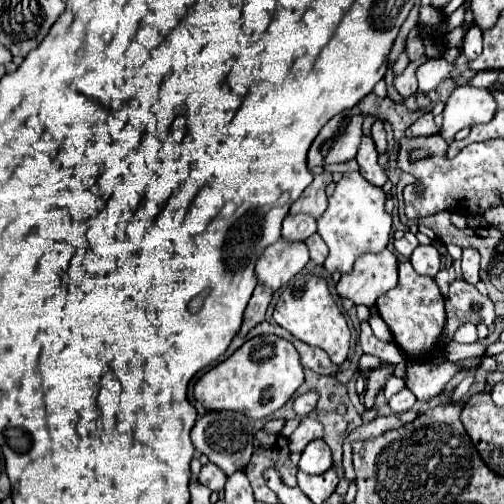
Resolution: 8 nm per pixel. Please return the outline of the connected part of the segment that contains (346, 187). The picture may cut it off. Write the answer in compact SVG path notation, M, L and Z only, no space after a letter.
M345 173L337 183L335 193L329 197L327 211L317 219L319 235L329 247L329 257L325 259L325 269L329 273L341 271L349 273L353 263L363 253L379 253L387 247L391 235L391 215L383 209L385 193L363 179L361 173Z

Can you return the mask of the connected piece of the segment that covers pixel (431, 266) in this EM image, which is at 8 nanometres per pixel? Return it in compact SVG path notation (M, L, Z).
M419 245L413 255L411 255L411 265L419 275L427 275L427 277L435 277L439 273L439 263L441 257L437 253L437 249L433 245Z

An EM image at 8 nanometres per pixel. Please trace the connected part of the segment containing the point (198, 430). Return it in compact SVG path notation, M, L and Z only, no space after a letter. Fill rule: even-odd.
M213 411L197 419L193 431L191 431L191 441L195 449L203 455L209 457L225 475L231 475L235 471L245 471L247 461L251 459L253 453L253 429L251 421L243 413L233 413L233 411Z

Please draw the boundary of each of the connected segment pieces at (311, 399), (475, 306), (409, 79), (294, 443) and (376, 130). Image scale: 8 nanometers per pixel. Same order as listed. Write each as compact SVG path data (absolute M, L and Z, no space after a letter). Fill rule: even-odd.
M309 391L309 393L303 393L295 399L293 403L293 409L297 411L297 415L307 415L313 411L313 407L317 405L319 401L319 393L317 391Z
M457 279L449 285L449 293L445 297L445 315L445 329L439 337L443 347L453 339L455 329L459 329L459 325L485 323L487 327L491 327L495 323L491 299L481 295L473 285L465 283L463 279ZM447 333L451 335L451 339L447 339Z
M421 57L421 59L417 59L417 61L411 61L409 67L407 67L401 75L395 75L393 87L397 89L397 93L399 93L403 99L407 99L407 97L411 97L411 95L417 93L418 82L417 77L415 77L415 71L417 71L417 67L419 67L421 63L425 63L425 61L427 61L427 57Z
M305 417L301 421L301 425L293 431L293 435L289 437L289 449L301 453L305 449L305 445L309 445L315 439L323 437L323 425L317 419Z
M377 119L373 123L373 133L371 133L373 141L375 141L375 147L379 153L385 153L387 151L387 133L385 133L385 123L381 119Z

